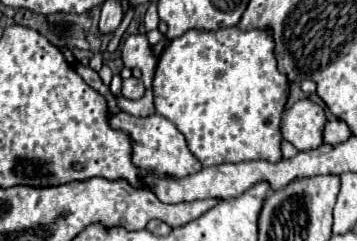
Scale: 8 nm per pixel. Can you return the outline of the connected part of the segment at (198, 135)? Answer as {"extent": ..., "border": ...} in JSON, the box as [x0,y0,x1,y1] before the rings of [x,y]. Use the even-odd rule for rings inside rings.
{"extent":[152,29,290,167],"border":[[[270,29],[186,31],[160,53],[152,91],[156,113],[178,127],[203,167],[282,159],[280,119],[290,81],[278,71]]]}

